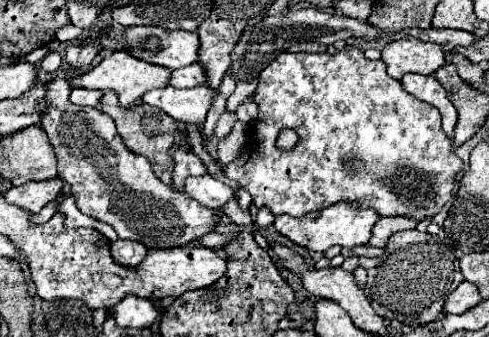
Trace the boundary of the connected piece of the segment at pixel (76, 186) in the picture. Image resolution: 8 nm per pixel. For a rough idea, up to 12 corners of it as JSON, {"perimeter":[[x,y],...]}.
{"perimeter":[[46,83],[40,127],[82,213],[148,249],[212,209],[154,177],[114,121]]}

